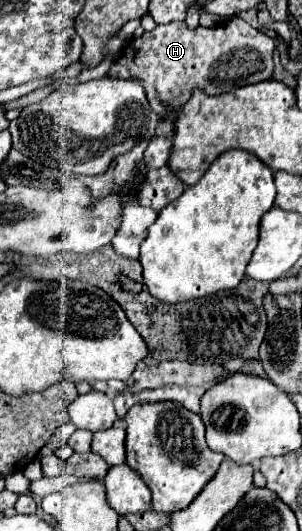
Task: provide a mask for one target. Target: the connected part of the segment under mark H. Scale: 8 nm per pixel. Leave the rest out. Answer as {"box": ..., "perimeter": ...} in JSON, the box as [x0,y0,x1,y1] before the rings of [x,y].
{"box":[109,18,275,120],"perimeter":[[[243,18],[211,28],[197,26],[195,30],[189,30],[185,22],[171,22],[159,24],[153,32],[127,42],[109,76],[139,82],[145,88],[151,108],[165,120],[179,112],[195,88],[207,96],[217,96],[247,84],[271,80],[275,70],[273,52],[275,36],[251,28]]]}

